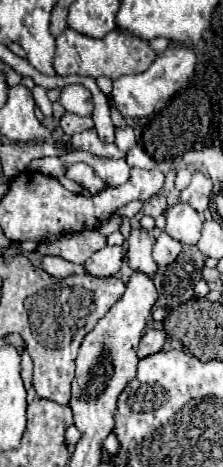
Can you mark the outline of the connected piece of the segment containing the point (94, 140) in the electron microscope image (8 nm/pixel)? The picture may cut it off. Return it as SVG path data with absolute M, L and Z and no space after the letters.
M94 128L74 134L68 142L68 148L90 152L98 158L125 158L126 153L122 152L114 143L107 143L99 139Z

